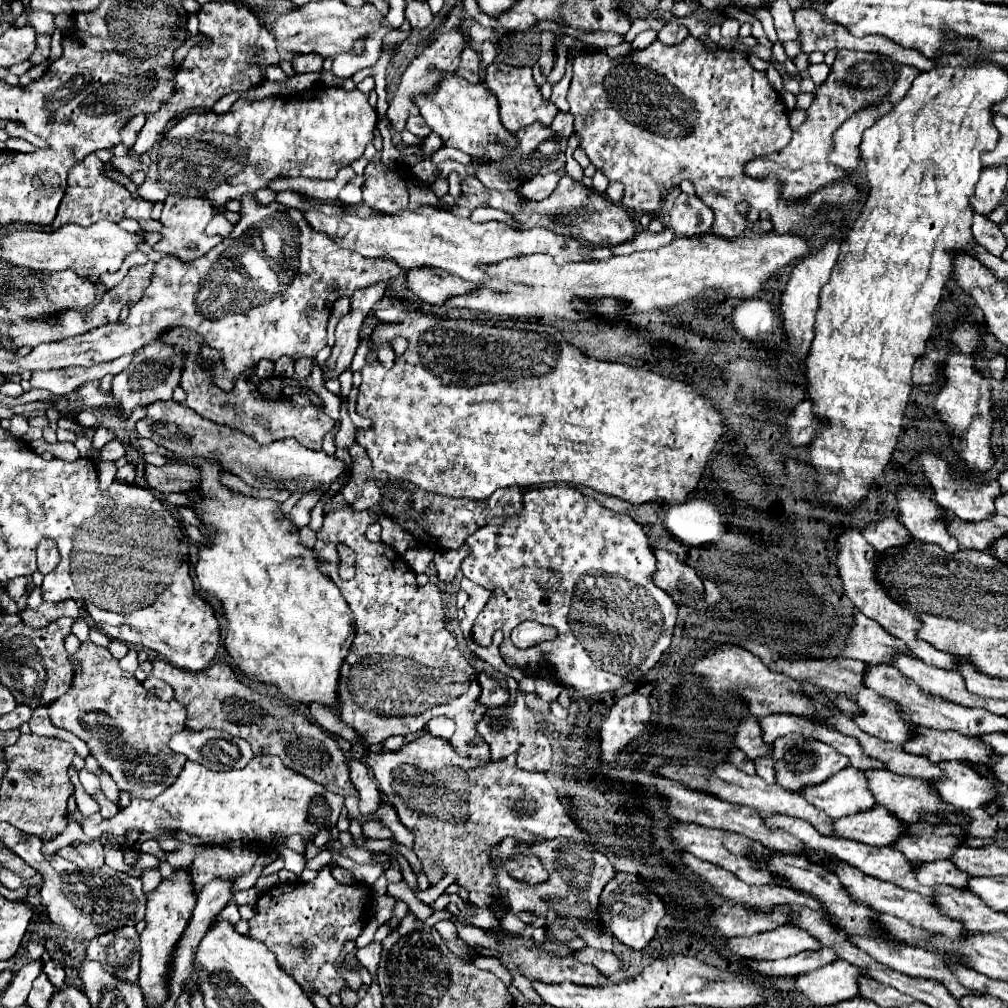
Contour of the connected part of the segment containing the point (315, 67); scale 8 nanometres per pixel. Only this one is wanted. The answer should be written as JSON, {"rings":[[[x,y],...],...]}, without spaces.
{"rings":[[[299,54],[299,56],[293,56],[293,66],[295,66],[297,74],[321,72],[323,58],[319,54]]]}

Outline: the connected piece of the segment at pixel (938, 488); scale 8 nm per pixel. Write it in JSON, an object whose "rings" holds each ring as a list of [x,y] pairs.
{"rings":[[[923,448],[923,456],[919,456],[919,462],[935,490],[935,500],[939,502],[939,506],[943,510],[953,512],[959,520],[965,520],[965,522],[981,522],[983,518],[989,518],[995,512],[995,498],[999,498],[999,494],[1003,494],[1001,486],[995,480],[989,484],[975,484],[967,476],[953,478],[949,462],[945,458],[937,456],[931,448]]]}

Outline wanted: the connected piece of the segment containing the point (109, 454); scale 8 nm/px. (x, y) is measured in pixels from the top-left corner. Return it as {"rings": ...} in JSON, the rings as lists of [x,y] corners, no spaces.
{"rings":[[[115,438],[107,443],[100,451],[99,461],[116,461],[126,454],[126,449],[122,442]]]}

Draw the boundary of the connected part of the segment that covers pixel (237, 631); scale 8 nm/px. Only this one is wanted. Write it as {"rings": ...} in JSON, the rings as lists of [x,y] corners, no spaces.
{"rings":[[[205,464],[201,472],[201,494],[187,494],[195,500],[197,516],[203,520],[201,532],[211,538],[209,546],[201,546],[195,574],[203,592],[217,596],[225,608],[225,620],[229,632],[225,648],[235,666],[251,682],[277,686],[279,692],[293,704],[309,706],[313,702],[337,706],[337,684],[341,674],[341,662],[345,662],[355,636],[353,614],[341,596],[339,588],[319,572],[317,556],[311,548],[299,546],[299,534],[291,528],[289,518],[281,518],[281,510],[273,500],[253,500],[237,494],[221,484],[221,466]]]}

